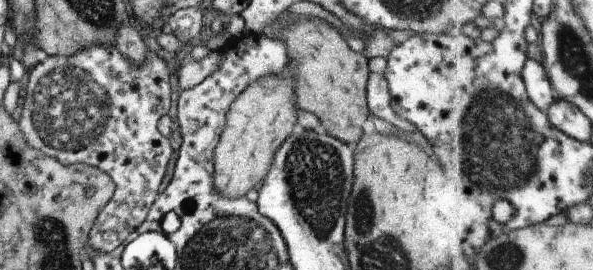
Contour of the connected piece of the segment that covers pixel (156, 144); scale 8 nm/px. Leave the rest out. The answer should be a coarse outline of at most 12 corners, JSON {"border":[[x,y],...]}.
{"border":[[113,44],[47,56],[17,121],[28,146],[98,168],[88,231],[119,249],[172,154],[167,62]]}

